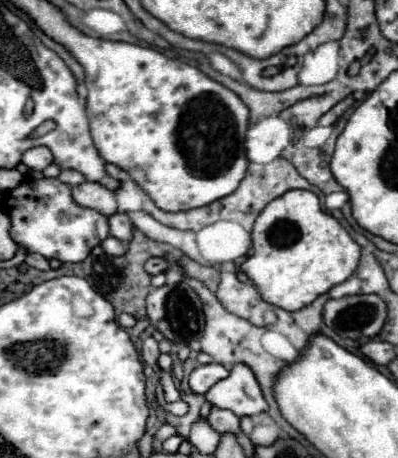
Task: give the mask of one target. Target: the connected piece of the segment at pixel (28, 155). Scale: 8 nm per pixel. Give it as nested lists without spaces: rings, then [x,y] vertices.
[[[37,146],[37,148],[31,148],[23,154],[23,164],[29,166],[31,170],[43,172],[49,164],[53,164],[53,154],[45,146]]]

